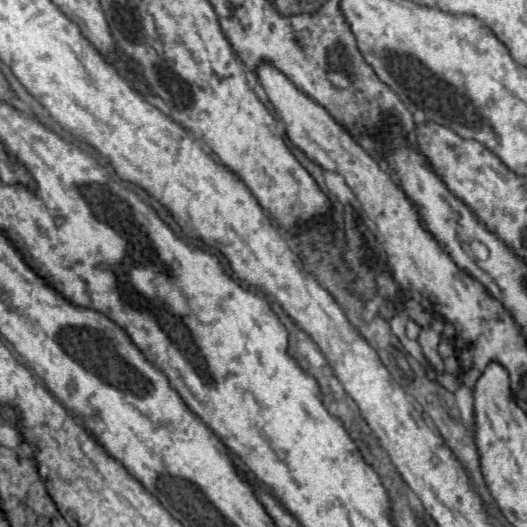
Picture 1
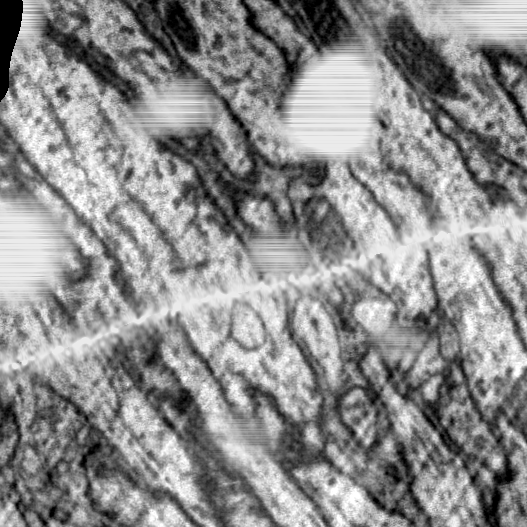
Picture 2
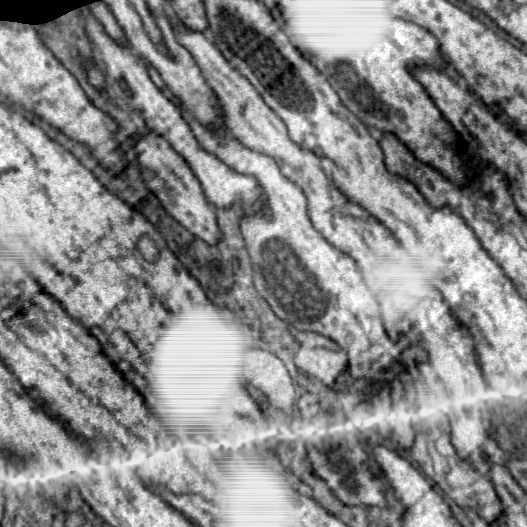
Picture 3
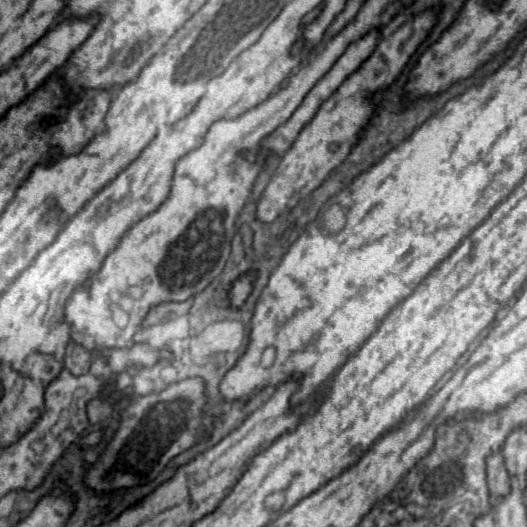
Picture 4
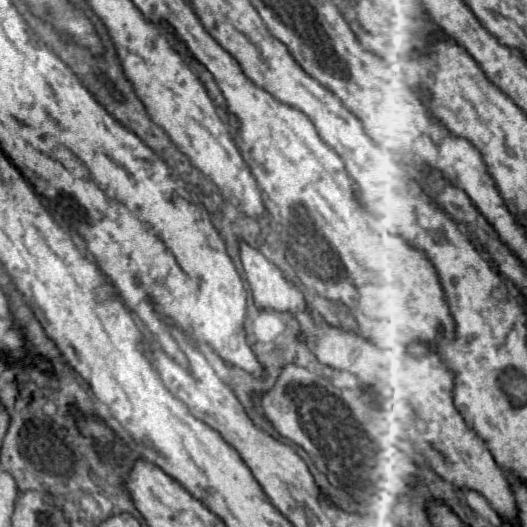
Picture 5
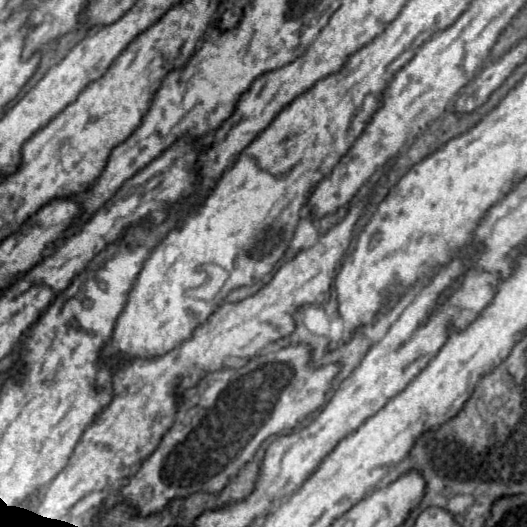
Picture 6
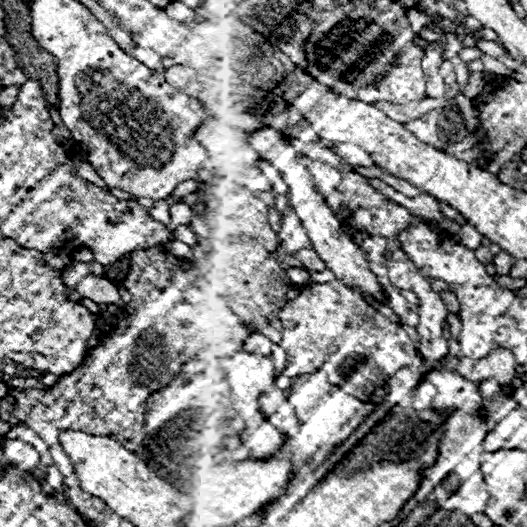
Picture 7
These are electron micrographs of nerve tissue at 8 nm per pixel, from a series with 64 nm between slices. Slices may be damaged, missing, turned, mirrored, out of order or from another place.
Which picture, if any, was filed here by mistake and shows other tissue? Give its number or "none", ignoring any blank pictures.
7

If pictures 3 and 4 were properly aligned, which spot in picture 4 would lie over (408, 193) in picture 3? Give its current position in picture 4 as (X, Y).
(78, 158)

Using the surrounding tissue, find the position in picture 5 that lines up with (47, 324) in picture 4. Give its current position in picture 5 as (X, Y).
(453, 312)

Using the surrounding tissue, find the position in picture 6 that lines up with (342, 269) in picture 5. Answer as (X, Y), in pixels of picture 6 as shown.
(238, 254)

